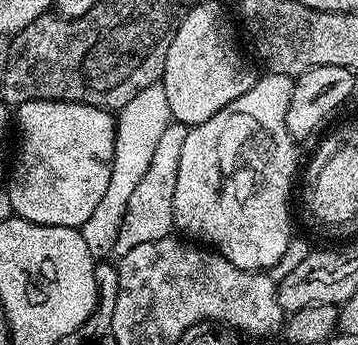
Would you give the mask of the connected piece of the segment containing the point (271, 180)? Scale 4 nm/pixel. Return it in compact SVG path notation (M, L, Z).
M262 74L231 105L215 117L189 127L183 154L179 156L179 181L175 181L173 222L182 236L212 249L231 265L244 271L268 272L287 251L289 232L289 190L297 171L298 144L287 129L287 109L295 82L292 75Z

